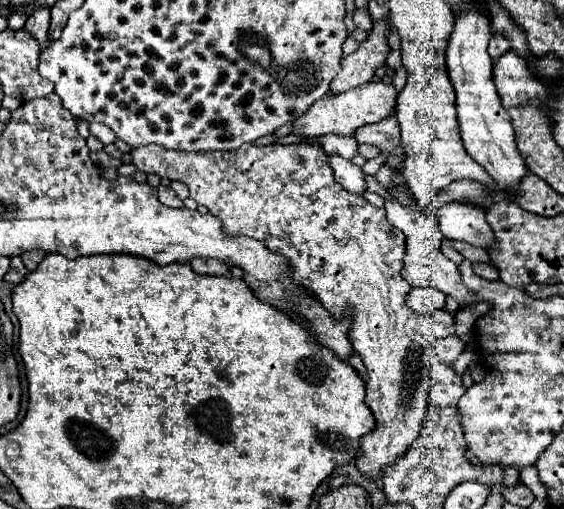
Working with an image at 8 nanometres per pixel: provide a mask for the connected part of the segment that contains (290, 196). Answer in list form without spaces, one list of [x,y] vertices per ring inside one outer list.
[[[142,145],[132,149],[132,163],[144,173],[176,179],[188,185],[190,199],[208,207],[222,221],[228,237],[246,235],[264,243],[272,253],[288,259],[292,281],[314,291],[320,303],[334,319],[350,317],[352,327],[348,339],[366,365],[366,405],[372,409],[376,427],[360,439],[362,455],[356,457],[356,469],[372,479],[382,479],[382,469],[396,463],[408,447],[418,439],[426,411],[430,389],[430,345],[418,331],[420,315],[406,307],[406,295],[412,289],[400,275],[406,237],[386,221],[384,209],[376,209],[364,197],[348,193],[334,181],[334,173],[326,163],[328,155],[318,145],[242,145],[236,151],[184,153],[164,149],[160,145]]]

